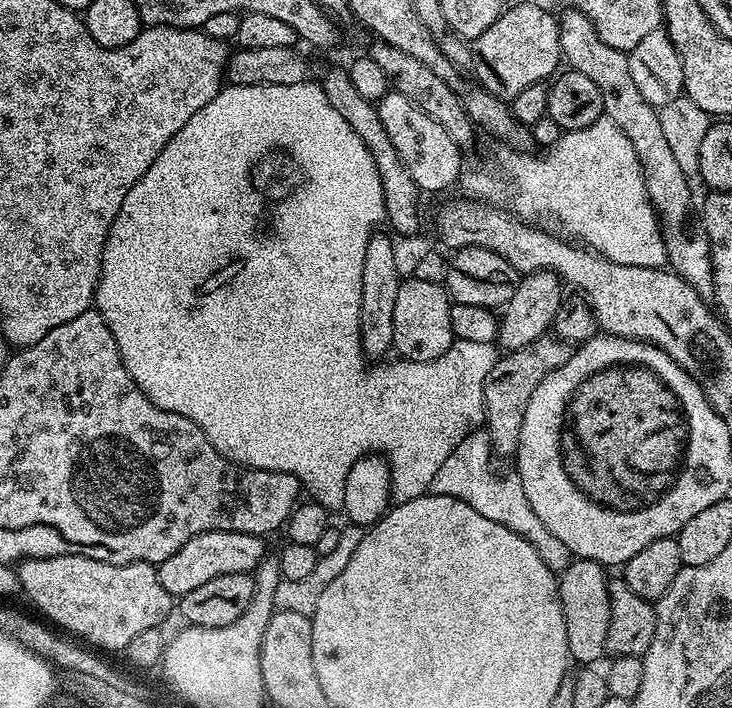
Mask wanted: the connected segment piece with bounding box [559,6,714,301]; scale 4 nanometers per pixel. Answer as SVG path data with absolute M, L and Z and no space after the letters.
M572 6L559 17L560 21L560 55L567 67L573 72L586 74L594 86L598 86L598 94L602 94L604 116L630 138L630 146L634 146L634 154L638 154L640 169L646 182L646 190L650 202L656 208L664 234L666 260L671 271L683 278L706 301L713 299L714 266L710 254L710 242L703 231L688 225L688 215L692 212L692 188L690 178L682 172L674 158L669 140L662 130L661 119L657 108L638 90L634 78L630 75L628 53L614 50L614 46L606 46L602 38L598 38L598 30L594 30L594 22L586 18Z

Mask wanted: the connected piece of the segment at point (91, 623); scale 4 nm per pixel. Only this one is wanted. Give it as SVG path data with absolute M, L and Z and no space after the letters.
M47 556L33 560L25 558L18 564L20 587L23 595L28 595L36 603L35 611L51 621L57 629L105 653L116 652L119 648L120 651L127 649L130 638L142 634L142 630L160 628L168 616L168 611L171 608L173 611L174 597L162 587L162 582L158 582L156 569L157 565L146 562L107 564L85 556Z

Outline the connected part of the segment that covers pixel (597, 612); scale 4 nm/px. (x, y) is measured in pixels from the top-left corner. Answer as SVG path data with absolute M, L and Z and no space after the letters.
M573 558L564 570L558 573L558 594L562 602L562 614L566 618L566 646L569 657L573 661L581 660L584 666L592 666L596 660L606 656L606 630L610 630L610 594L608 593L609 573L606 574L605 565L593 560Z

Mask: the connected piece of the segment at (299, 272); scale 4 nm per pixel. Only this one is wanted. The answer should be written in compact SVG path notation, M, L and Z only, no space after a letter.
M305 82L295 84L294 86L238 86L234 84L231 85L230 90L221 90L216 95L216 99L211 100L208 107L200 111L199 116L192 118L191 124L182 126L182 130L178 130L178 134L174 134L174 138L170 138L170 142L166 142L159 161L153 164L152 169L146 170L146 174L142 174L142 178L137 182L136 187L128 192L128 199L122 206L119 217L112 224L110 235L106 238L104 257L100 263L102 275L96 287L94 304L99 309L100 317L106 323L111 324L114 338L120 345L122 362L125 364L130 378L134 378L137 386L144 389L146 398L150 398L150 402L154 402L154 406L158 406L162 410L183 412L186 418L197 421L200 427L207 431L210 442L215 444L218 451L223 452L226 459L233 462L246 462L249 468L287 470L290 474L302 478L303 491L305 493L312 491L311 499L313 501L318 502L323 508L335 510L335 508L339 509L342 505L344 478L350 473L350 468L364 456L381 452L386 457L389 465L393 469L398 470L398 478L392 481L392 500L396 504L404 504L408 500L425 495L434 481L434 474L441 468L442 462L453 453L454 448L467 435L477 431L485 423L484 383L486 382L486 374L490 374L490 370L496 365L498 352L492 344L487 344L486 342L468 342L453 339L450 350L446 350L446 354L442 354L442 358L434 358L430 362L414 362L413 360L396 358L393 359L394 362L389 366L388 372L384 368L376 368L373 372L368 372L367 366L360 364L360 360L362 361L364 356L362 342L360 341L360 307L362 306L362 296L360 295L362 292L362 284L360 283L361 265L366 262L366 248L370 238L377 231L375 224L381 223L383 225L385 220L382 178L378 176L378 166L374 162L366 142L360 141L358 134L350 130L349 124L341 116L337 116L336 111L329 108L326 102L326 94L320 91L319 83Z

